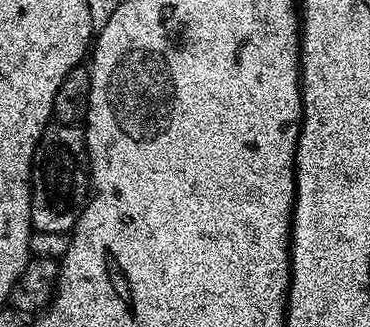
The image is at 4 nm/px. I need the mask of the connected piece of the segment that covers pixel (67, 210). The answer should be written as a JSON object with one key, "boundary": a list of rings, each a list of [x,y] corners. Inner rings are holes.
{"boundary":[[[47,125],[34,149],[34,163],[30,165],[30,225],[37,232],[56,232],[69,235],[80,220],[82,210],[91,197],[90,157],[86,154],[86,132],[81,125]]]}

